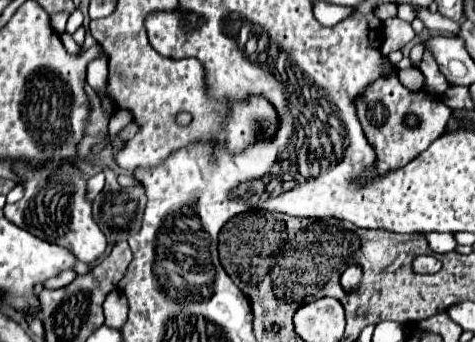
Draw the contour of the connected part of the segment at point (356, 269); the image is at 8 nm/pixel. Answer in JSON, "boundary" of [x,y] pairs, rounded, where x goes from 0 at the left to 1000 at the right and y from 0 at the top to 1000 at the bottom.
{"boundary":[[[739,775],[722,804],[718,804],[718,833],[726,839],[731,857],[756,845],[756,822],[764,810],[764,787],[756,775]]]}

